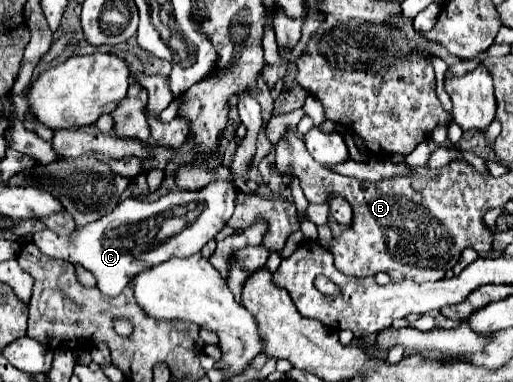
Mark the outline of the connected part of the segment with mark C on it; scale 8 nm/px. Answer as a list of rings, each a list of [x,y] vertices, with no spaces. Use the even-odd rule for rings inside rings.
[[[240,93],[240,105],[238,113],[246,127],[246,137],[236,149],[236,157],[230,165],[230,175],[224,181],[210,183],[202,191],[170,191],[164,197],[160,197],[154,203],[144,203],[136,199],[124,199],[120,205],[104,215],[102,219],[88,223],[80,231],[74,231],[68,237],[60,237],[52,233],[50,229],[34,233],[34,243],[46,253],[48,257],[58,257],[68,263],[80,263],[86,269],[90,269],[96,275],[98,289],[104,295],[120,295],[122,289],[130,281],[130,273],[134,269],[146,269],[146,265],[158,265],[166,261],[166,257],[188,257],[198,253],[212,237],[220,233],[220,229],[228,223],[228,219],[234,213],[234,199],[240,191],[236,179],[248,179],[248,173],[252,169],[254,153],[256,153],[256,137],[262,129],[262,113],[258,101],[254,97]],[[164,213],[172,213],[170,217],[180,219],[180,229],[176,229],[172,235],[164,233]]]

